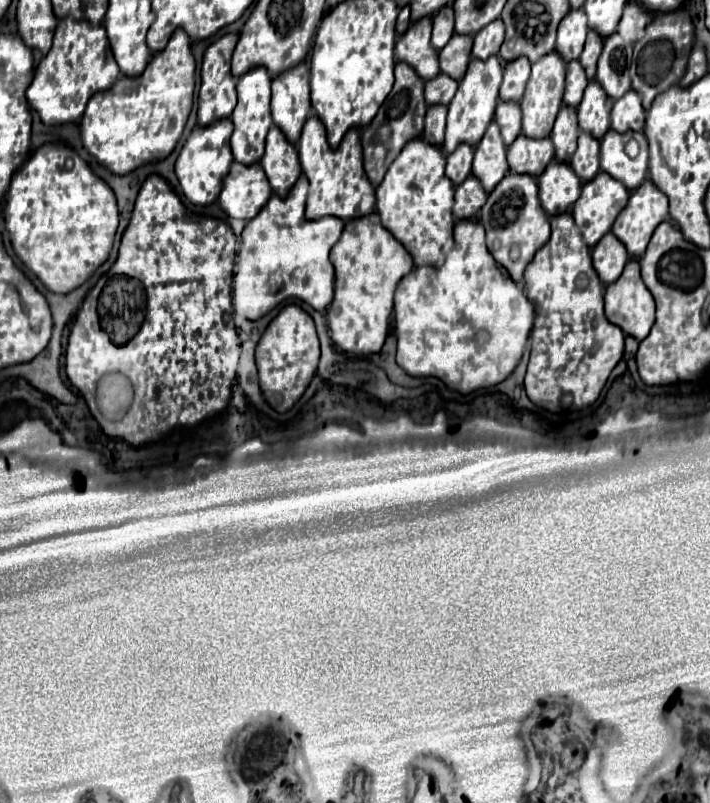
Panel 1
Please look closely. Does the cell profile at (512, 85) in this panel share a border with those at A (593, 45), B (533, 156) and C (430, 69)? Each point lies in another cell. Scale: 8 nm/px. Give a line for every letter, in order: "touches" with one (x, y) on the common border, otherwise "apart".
A: apart
B: apart
C: apart

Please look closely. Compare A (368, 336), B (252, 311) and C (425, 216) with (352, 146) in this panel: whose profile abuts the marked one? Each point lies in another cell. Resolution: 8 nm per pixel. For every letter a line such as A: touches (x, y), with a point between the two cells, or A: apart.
A: touches (359, 217)
B: touches (306, 200)
C: touches (375, 200)

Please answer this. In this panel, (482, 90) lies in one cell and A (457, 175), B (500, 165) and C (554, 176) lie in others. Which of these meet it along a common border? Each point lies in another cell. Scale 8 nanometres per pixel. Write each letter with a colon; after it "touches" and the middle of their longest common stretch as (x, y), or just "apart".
A: touches (458, 144)
B: touches (484, 132)
C: apart

